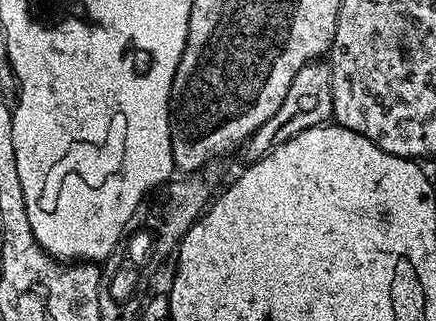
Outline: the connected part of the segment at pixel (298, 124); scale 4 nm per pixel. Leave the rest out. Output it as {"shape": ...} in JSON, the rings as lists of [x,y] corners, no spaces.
{"shape":[[[313,62],[302,66],[298,74],[294,74],[294,82],[290,82],[290,90],[286,90],[286,98],[282,106],[278,106],[278,114],[270,118],[255,134],[246,141],[249,161],[260,160],[263,156],[274,151],[282,142],[302,134],[307,128],[318,128],[332,120],[334,94],[332,93],[332,70],[327,63]]]}

